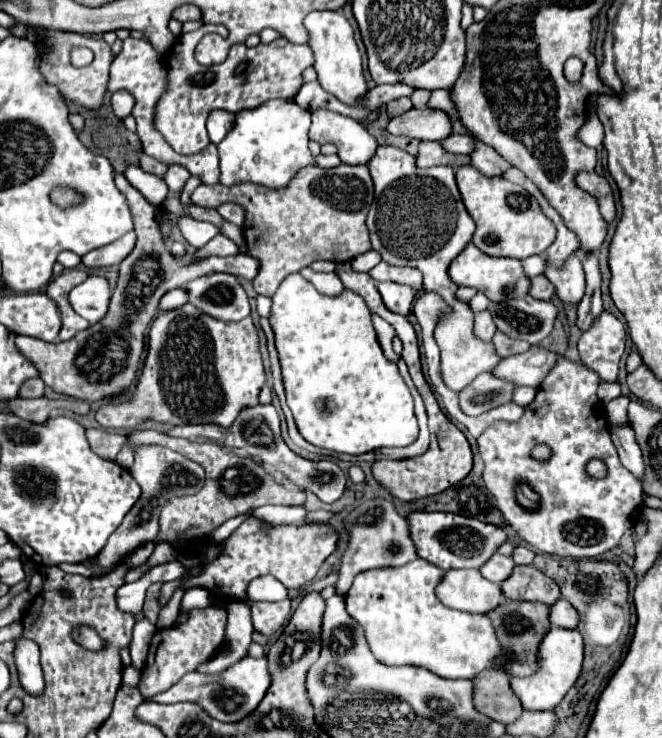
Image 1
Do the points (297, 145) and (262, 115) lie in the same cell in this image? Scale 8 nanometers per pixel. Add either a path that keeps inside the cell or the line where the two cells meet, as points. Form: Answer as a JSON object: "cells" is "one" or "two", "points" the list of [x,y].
{"cells":"one","points":[[288,132]]}

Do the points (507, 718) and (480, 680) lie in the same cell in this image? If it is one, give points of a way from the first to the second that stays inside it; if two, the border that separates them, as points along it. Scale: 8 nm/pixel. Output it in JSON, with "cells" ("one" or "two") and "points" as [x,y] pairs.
{"cells":"one","points":[[495,698]]}

